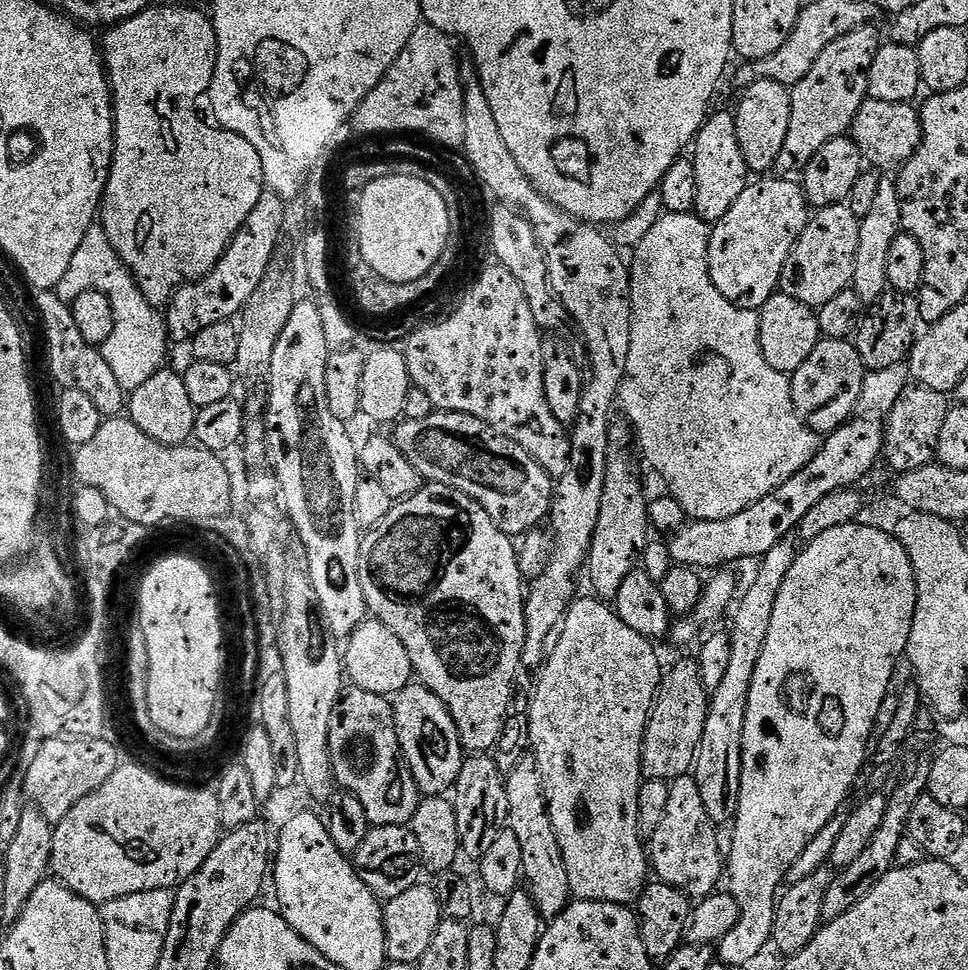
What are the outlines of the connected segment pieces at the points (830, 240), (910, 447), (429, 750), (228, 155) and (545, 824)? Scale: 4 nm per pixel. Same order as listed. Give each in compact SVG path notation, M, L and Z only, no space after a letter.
M847 203L831 204L828 208L819 209L809 219L803 234L796 239L796 245L786 258L784 269L780 275L779 291L785 292L790 298L798 298L798 302L810 306L813 310L820 309L826 302L830 302L830 298L834 298L838 293L845 291L852 282L852 267L856 257L859 229L860 220L853 214Z
M908 384L894 403L884 426L884 444L881 452L883 463L894 474L913 472L935 459L938 433L948 412L950 402L947 395L932 391L917 384Z
M419 682L407 684L391 701L392 717L400 743L400 755L425 797L447 793L455 785L466 753L460 746L454 722L446 706Z
M168 4L165 8L153 6L145 8L129 20L109 27L102 40L102 59L108 73L108 87L112 89L112 114L114 117L114 139L112 142L112 169L108 172L108 184L104 188L104 199L100 201L98 213L99 227L104 229L106 238L110 238L110 246L118 254L118 258L128 267L128 271L136 280L140 293L153 306L167 305L173 294L186 284L200 280L215 268L224 256L229 244L244 227L246 218L250 218L250 210L258 206L258 198L266 190L262 174L262 158L258 158L258 150L233 132L225 132L219 126L213 126L207 119L196 113L196 99L203 97L212 85L212 75L216 69L216 31L207 11L199 12L196 8L175 8Z
M524 754L512 765L514 766L508 772L504 788L502 784L504 804L508 807L506 827L512 831L514 838L518 838L518 850L522 854L520 870L526 891L532 897L541 917L551 922L555 916L562 914L562 910L573 899L570 882L566 878L566 866L562 862L558 838L554 834L554 826L550 822L550 814L544 801L544 787L540 785L536 758L531 754Z

